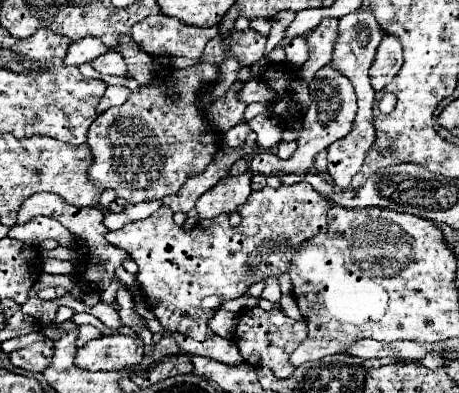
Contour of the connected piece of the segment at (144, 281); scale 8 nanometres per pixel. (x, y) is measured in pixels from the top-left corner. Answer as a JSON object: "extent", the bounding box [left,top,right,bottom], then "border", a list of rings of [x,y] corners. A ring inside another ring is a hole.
{"extent":[108,181,332,341],"border":[[[306,181],[296,185],[284,185],[280,189],[264,187],[262,191],[252,191],[248,201],[236,209],[242,217],[242,223],[238,227],[232,227],[228,223],[228,213],[220,213],[214,219],[198,221],[194,229],[186,231],[174,223],[172,209],[162,205],[146,219],[132,221],[118,231],[110,231],[108,243],[116,245],[118,249],[124,249],[136,261],[136,283],[144,291],[144,301],[148,301],[146,307],[156,315],[160,325],[170,333],[180,333],[190,339],[204,341],[214,335],[208,327],[208,321],[214,317],[214,313],[224,301],[244,295],[250,285],[266,277],[278,279],[282,273],[288,273],[294,257],[292,253],[296,253],[300,245],[312,239],[316,233],[326,233],[326,215],[330,207],[332,203],[324,195],[314,191],[312,185]]]}

